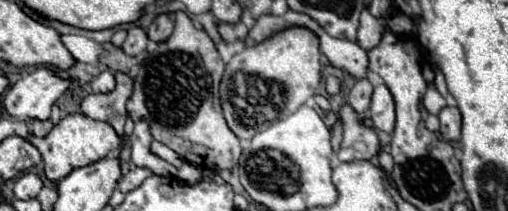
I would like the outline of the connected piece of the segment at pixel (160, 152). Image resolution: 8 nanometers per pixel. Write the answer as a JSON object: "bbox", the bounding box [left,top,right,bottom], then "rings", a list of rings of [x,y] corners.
{"bbox":[153,142,183,168],"rings":[[[153,142],[153,152],[159,156],[159,158],[163,158],[163,160],[167,160],[169,164],[173,164],[175,168],[179,168],[181,164],[183,164],[183,160],[171,150],[171,148],[167,148],[167,146],[163,146],[161,142]]]}

